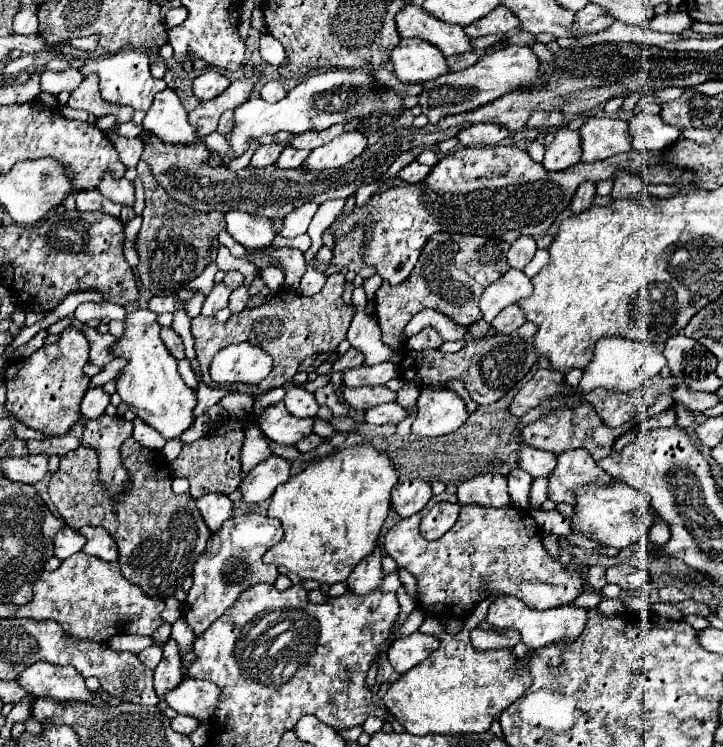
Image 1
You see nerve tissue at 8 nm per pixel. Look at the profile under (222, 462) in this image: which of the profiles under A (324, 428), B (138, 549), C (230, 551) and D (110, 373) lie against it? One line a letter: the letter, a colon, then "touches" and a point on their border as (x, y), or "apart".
A: apart
B: touches (170, 470)
C: apart
D: apart

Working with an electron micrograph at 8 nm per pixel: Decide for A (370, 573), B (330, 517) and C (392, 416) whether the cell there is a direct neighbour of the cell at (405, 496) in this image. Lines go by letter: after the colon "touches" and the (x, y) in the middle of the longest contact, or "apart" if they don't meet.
A: apart
B: touches (390, 495)
C: apart

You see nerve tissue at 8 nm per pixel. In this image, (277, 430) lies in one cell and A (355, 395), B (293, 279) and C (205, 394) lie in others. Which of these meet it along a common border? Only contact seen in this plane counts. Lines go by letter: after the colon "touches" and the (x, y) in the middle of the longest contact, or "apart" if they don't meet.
A: apart
B: apart
C: apart

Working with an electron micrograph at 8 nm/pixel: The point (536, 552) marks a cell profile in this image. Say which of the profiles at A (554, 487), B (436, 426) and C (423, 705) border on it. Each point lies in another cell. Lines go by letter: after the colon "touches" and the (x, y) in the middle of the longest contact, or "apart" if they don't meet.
A: apart
B: apart
C: touches (475, 606)

